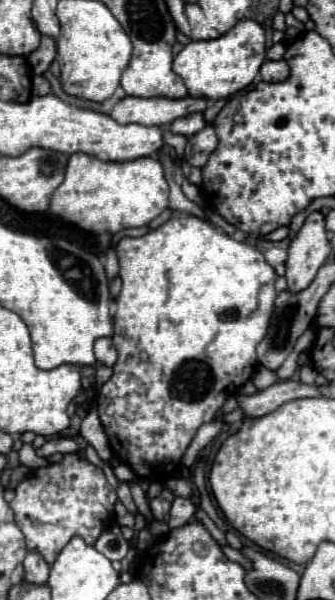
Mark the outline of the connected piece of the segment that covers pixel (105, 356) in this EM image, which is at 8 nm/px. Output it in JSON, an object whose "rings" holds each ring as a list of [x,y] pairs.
{"rings":[[[104,337],[104,339],[96,341],[94,355],[96,355],[98,363],[102,363],[106,367],[112,367],[116,363],[116,359],[118,359],[118,351],[116,351],[116,347],[114,347],[114,343],[112,343],[110,337]]]}

